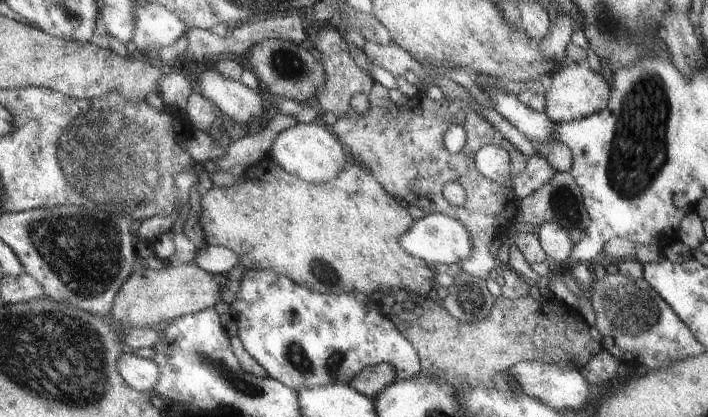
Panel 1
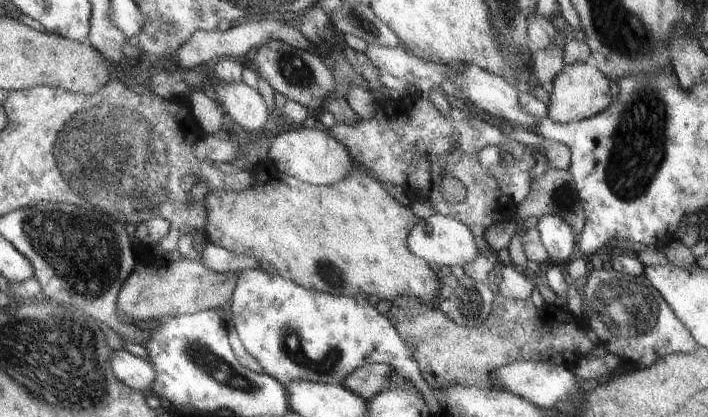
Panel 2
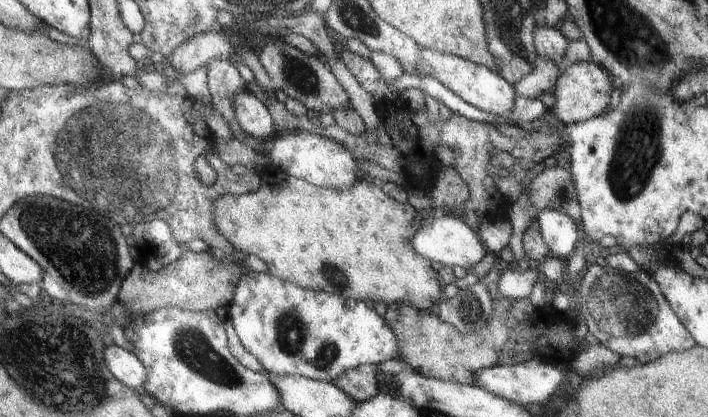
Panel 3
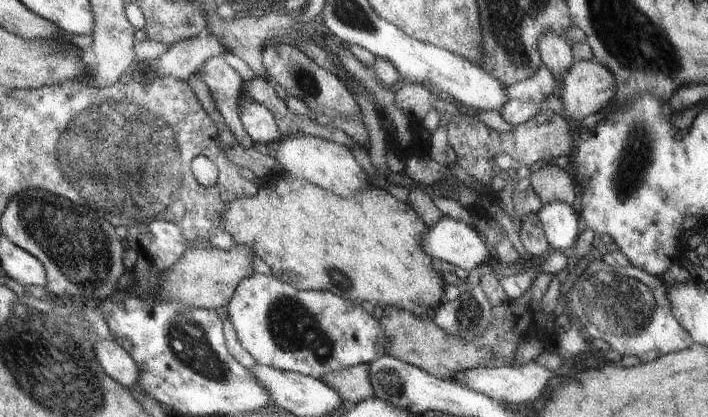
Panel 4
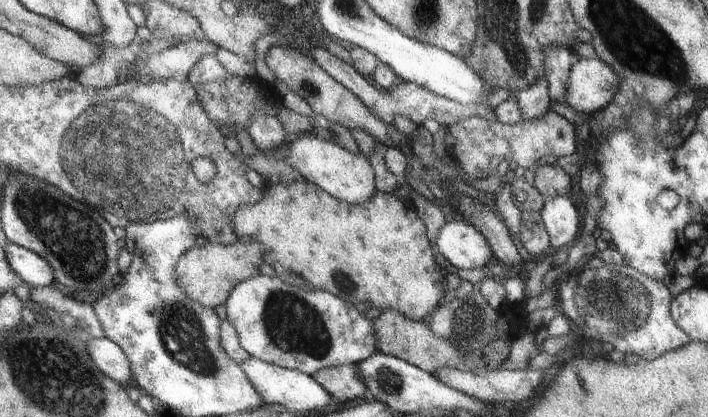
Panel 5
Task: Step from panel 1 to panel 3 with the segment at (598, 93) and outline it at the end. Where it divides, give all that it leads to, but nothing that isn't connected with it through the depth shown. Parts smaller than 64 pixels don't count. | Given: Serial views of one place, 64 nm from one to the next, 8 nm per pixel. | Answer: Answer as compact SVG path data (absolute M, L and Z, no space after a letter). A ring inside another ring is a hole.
M589 62L571 64L569 68L565 68L559 74L559 82L557 82L555 90L553 90L555 106L551 108L551 112L559 118L561 126L585 122L589 118L595 118L595 116L603 114L603 110L609 104L611 90L613 90L613 80L611 80L607 70L603 70L603 68L595 66L595 64L589 64Z

